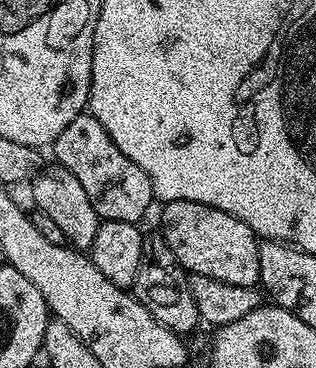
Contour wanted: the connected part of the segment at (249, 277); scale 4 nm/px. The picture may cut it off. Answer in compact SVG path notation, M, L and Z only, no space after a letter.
M169 200L163 205L160 220L164 223L164 241L174 250L174 258L189 274L206 274L206 278L218 278L218 282L230 282L230 286L256 288L260 283L258 250L261 241L246 222L238 222L234 214L206 206L202 202Z

